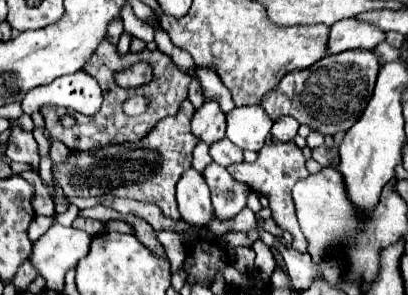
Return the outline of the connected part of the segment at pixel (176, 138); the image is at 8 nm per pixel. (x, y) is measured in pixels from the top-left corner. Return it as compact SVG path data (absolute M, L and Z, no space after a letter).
M183 102L177 116L163 118L157 126L137 144L125 142L107 148L97 148L89 152L73 152L69 162L53 164L53 178L63 186L67 196L117 196L117 198L133 198L141 202L157 204L165 216L179 218L177 202L175 202L175 184L185 170L191 168L191 150L199 142L191 134L191 118L195 108L191 102Z

